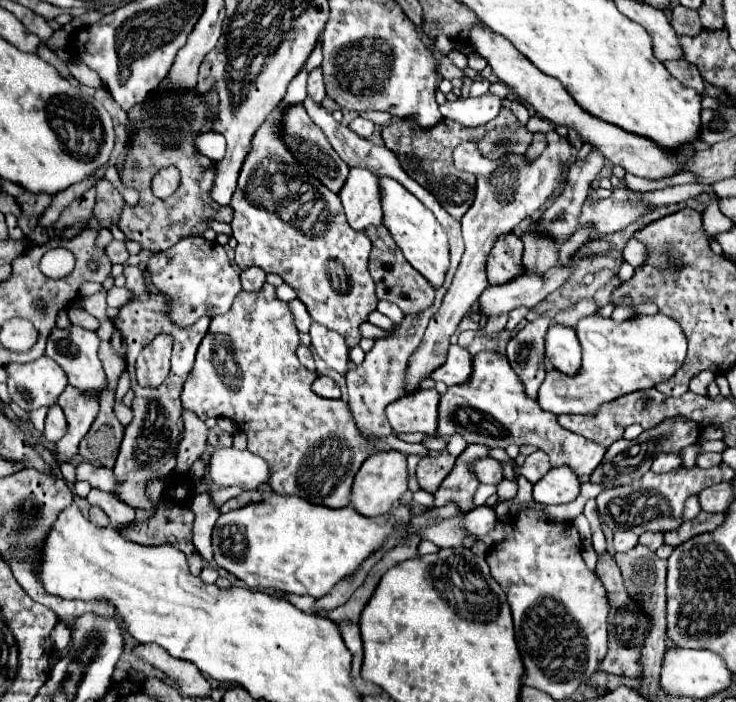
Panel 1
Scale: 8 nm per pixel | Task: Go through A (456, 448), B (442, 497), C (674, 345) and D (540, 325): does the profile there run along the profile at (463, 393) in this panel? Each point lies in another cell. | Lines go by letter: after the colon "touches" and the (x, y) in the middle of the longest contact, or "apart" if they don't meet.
A: touches (460, 436)
B: touches (480, 444)
C: touches (544, 408)
D: touches (519, 379)

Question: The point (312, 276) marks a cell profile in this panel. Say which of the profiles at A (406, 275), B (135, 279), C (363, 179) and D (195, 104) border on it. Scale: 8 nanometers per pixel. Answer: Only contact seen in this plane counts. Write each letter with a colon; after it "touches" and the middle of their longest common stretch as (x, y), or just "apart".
A: touches (368, 265)
B: apart
C: touches (345, 215)
D: touches (232, 212)

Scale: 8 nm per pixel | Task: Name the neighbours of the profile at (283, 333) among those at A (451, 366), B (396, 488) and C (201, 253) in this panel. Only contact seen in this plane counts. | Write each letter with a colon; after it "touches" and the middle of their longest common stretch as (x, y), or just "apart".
A: apart
B: touches (356, 473)
C: touches (229, 308)

